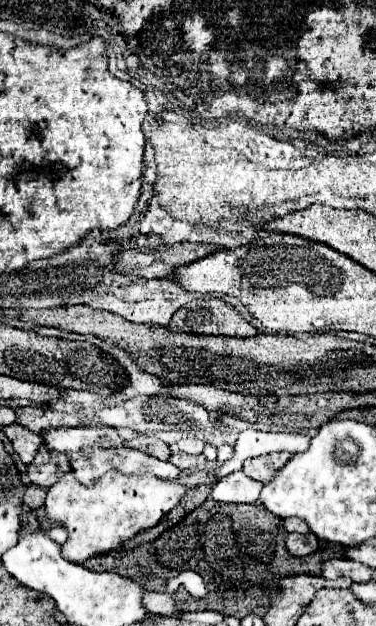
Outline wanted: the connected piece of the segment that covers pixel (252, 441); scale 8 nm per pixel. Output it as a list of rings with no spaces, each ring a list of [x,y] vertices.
[[[246,429],[240,433],[240,439],[236,441],[236,451],[230,461],[224,465],[218,465],[218,461],[206,461],[200,465],[200,469],[216,469],[216,475],[226,477],[238,469],[242,469],[242,463],[248,457],[260,457],[274,451],[288,451],[290,455],[296,455],[300,451],[306,451],[310,447],[310,435],[302,433],[264,433],[256,429]]]

